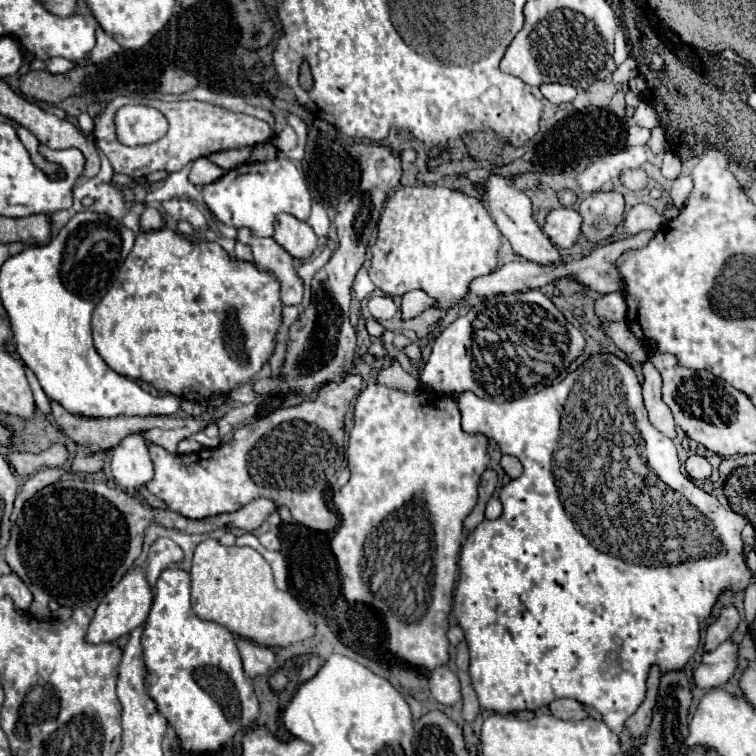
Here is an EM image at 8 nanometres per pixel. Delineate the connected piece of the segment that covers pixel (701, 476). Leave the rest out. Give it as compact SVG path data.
M697 454L689 456L685 468L693 480L707 480L711 476L711 464L707 462L705 456L697 456Z

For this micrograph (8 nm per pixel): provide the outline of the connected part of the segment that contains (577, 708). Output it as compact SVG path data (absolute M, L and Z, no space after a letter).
M569 698L553 700L549 704L549 710L551 710L553 716L557 716L561 720L583 720L583 718L589 716L577 700L569 700Z

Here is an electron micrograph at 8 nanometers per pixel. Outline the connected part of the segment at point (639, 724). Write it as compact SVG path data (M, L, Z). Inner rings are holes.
M653 666L651 674L649 674L649 680L647 680L647 696L641 702L641 706L637 708L637 712L625 722L625 732L631 738L643 738L643 734L647 732L647 728L651 724L651 714L653 714L653 708L655 708L655 702L657 702L659 676L661 676L659 668Z

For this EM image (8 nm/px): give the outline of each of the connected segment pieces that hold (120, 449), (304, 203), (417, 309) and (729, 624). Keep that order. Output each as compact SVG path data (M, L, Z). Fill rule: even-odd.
M131 434L121 440L121 444L113 450L111 470L115 484L129 496L135 496L135 490L145 486L153 478L153 464L143 436Z
M275 158L269 162L241 164L225 172L219 180L203 186L203 200L211 214L233 228L249 228L255 236L271 238L277 214L285 212L297 220L307 220L311 214L311 196L305 184L305 176L291 160Z
M413 290L413 292L407 292L403 296L403 308L409 308L411 314L401 314L403 320L411 320L411 318L417 318L421 312L425 312L427 308L433 306L433 298L429 298L425 292L421 290Z
M735 606L723 608L721 616L717 618L717 622L707 628L707 636L705 636L705 652L711 652L713 648L717 648L721 642L729 640L733 636L733 632L739 626L739 612L735 610Z

